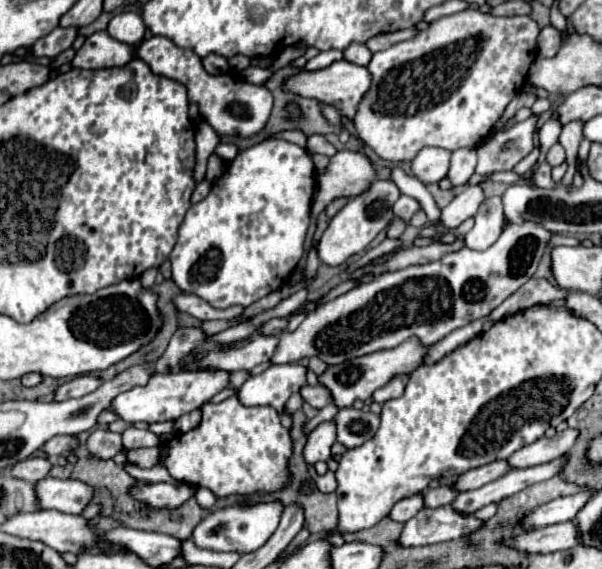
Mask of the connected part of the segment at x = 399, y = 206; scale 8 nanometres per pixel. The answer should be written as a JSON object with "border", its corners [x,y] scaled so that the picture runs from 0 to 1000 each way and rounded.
{"border":[[[664,344],[664,351],[654,359],[654,383],[668,383],[674,390],[681,390],[684,376],[698,366],[698,359],[681,348],[681,344]]]}

